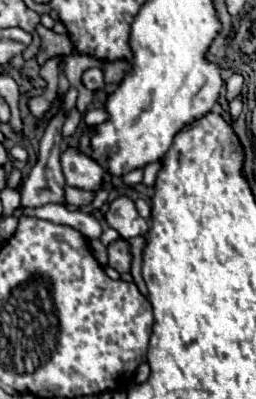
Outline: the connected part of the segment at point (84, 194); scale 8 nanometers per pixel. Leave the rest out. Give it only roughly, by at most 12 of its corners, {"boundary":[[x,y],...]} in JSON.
{"boundary":[[70,187],[66,201],[76,207],[90,205],[94,191]]}

